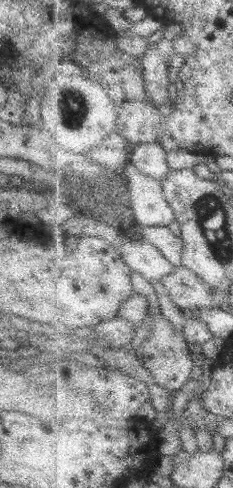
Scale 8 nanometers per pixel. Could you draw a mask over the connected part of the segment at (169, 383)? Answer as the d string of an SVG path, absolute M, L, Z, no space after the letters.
M161 313L156 315L151 332L152 336L145 339L140 346L141 357L146 360L146 366L152 370L152 374L156 376L160 386L164 386L168 391L182 390L180 386L184 386L188 380L192 380L195 361L188 350L184 332L178 333Z

